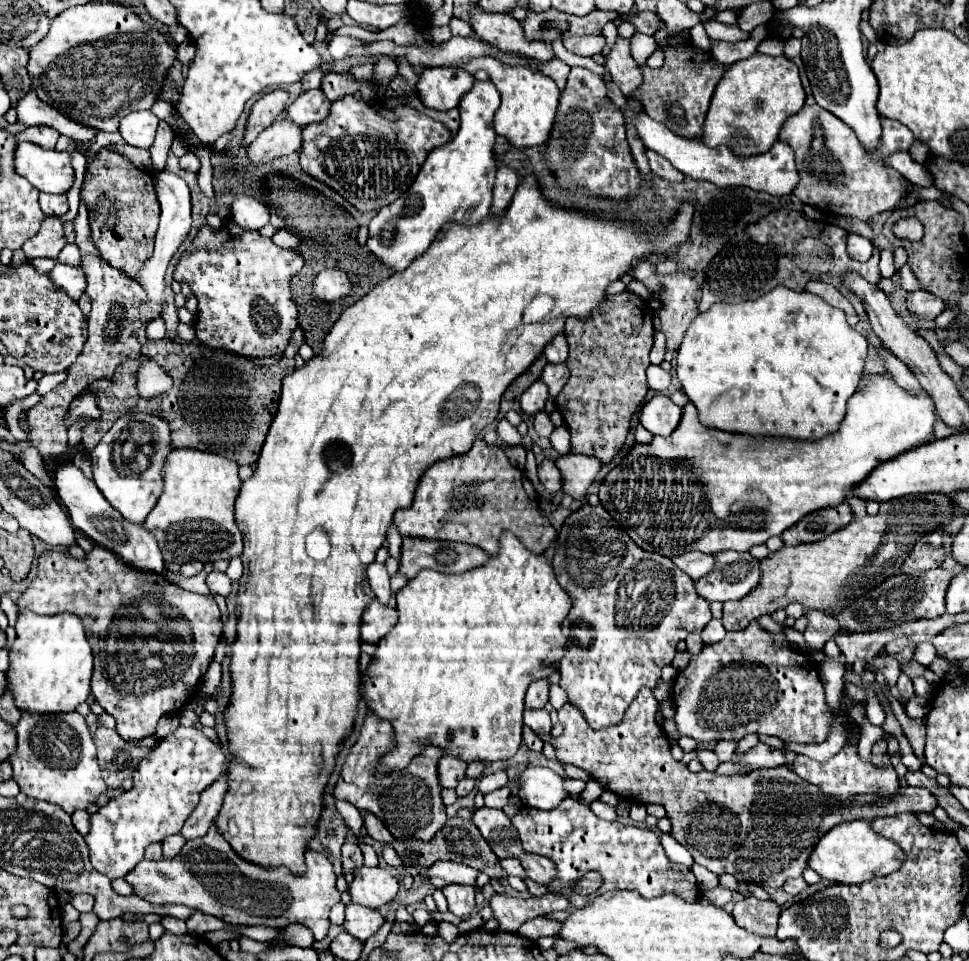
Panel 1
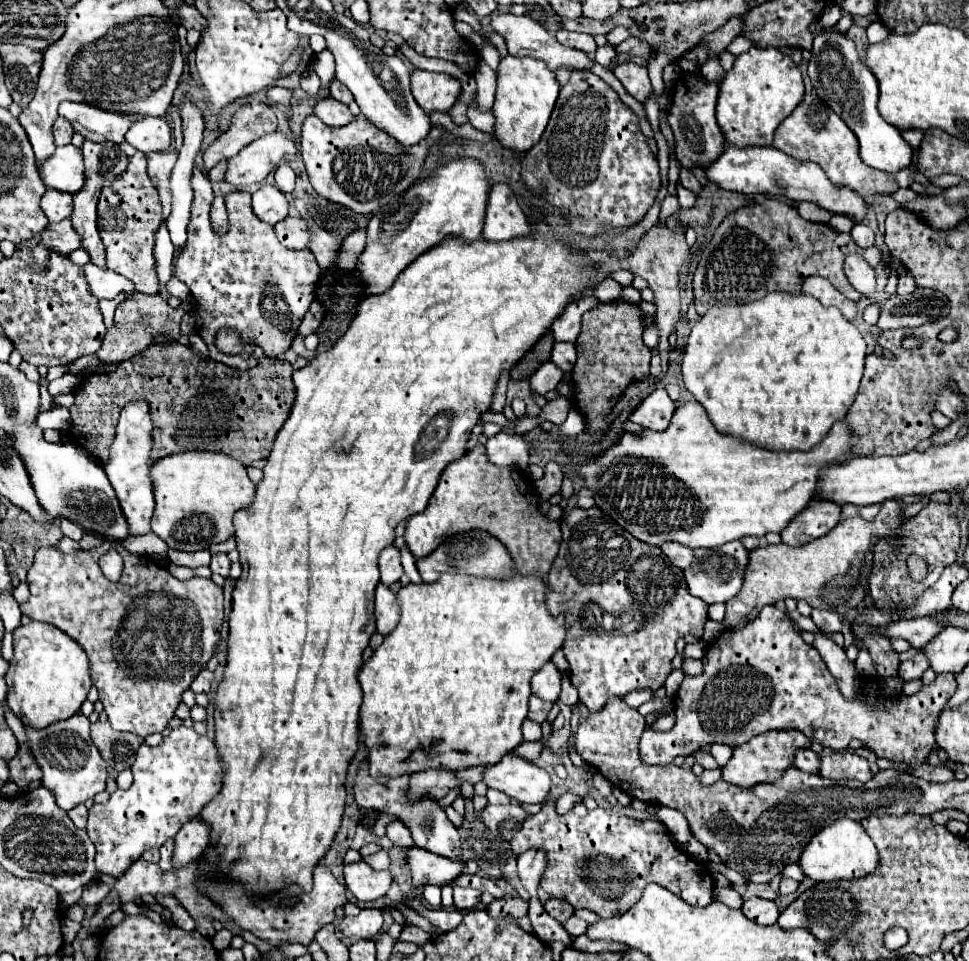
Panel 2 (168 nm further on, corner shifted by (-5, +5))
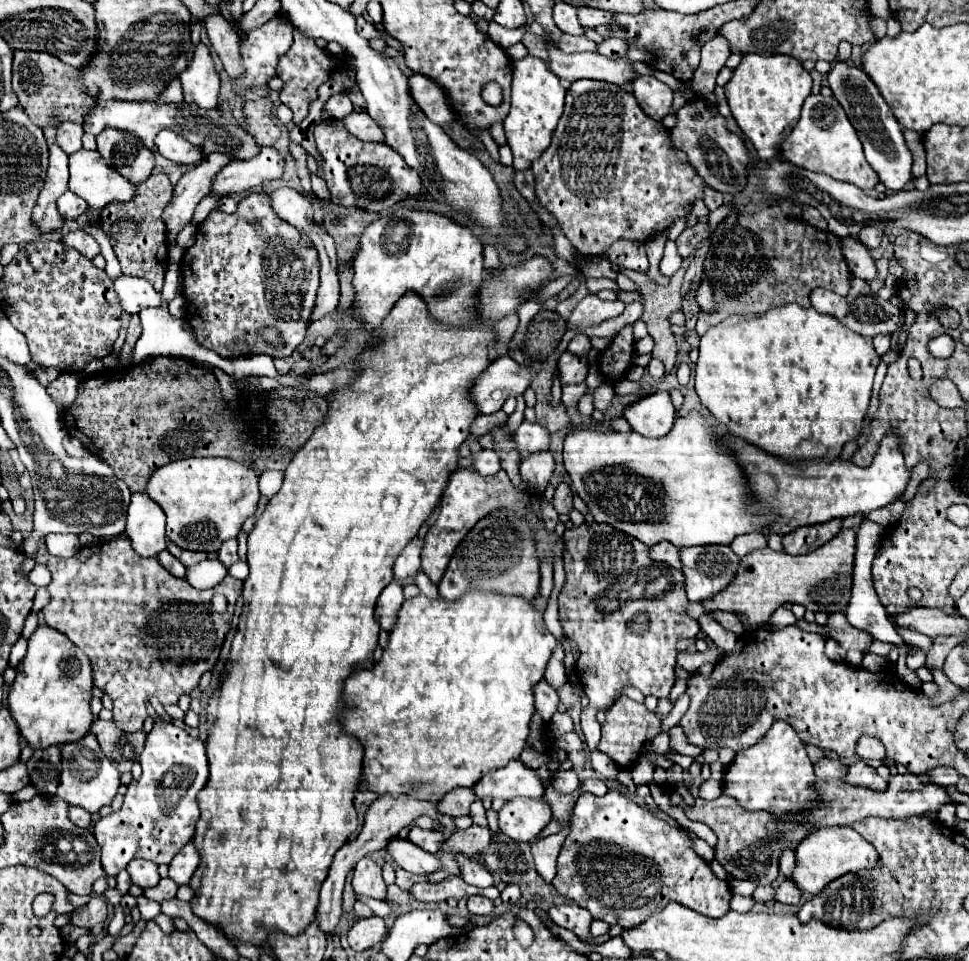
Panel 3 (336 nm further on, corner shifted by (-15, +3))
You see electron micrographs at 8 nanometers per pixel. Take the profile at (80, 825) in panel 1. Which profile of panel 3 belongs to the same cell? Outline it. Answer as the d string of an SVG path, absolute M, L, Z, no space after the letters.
M69 807L69 817L71 817L71 821L73 821L77 827L83 827L83 829L89 829L89 827L91 827L91 813L87 813L85 809Z

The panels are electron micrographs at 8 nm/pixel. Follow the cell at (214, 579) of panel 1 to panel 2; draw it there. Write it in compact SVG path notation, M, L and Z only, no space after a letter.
M215 553L211 557L211 565L209 567L211 567L213 573L219 573L223 577L229 577L229 565L231 565L231 561L229 561L229 557L225 553Z

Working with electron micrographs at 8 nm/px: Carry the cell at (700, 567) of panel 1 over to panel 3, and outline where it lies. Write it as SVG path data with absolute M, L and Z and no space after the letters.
M661 541L657 545L651 547L651 559L653 561L665 561L675 569L681 569L681 561L679 561L679 547L671 545L669 541Z

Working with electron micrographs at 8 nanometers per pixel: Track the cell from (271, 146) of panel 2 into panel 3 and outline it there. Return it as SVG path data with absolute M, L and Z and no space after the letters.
M261 147L261 153L247 161L231 161L213 181L211 193L235 195L259 187L267 181L281 179L285 169L285 159L275 147Z

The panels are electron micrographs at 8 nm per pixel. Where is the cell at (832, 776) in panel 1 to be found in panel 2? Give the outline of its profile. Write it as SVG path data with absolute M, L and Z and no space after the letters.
M829 753L821 757L819 775L827 779L857 779L863 783L873 777L867 759L859 757L857 753Z

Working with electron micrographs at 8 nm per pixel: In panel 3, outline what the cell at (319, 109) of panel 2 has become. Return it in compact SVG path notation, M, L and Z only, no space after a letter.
M351 111L341 119L347 131L351 131L361 141L383 141L383 131L371 117L367 117L365 111Z

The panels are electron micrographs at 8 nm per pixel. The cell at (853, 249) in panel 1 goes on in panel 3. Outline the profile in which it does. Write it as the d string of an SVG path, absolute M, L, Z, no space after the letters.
M865 227L859 231L859 241L869 247L869 249L875 249L881 245L881 237L883 237L883 231L879 229L873 229L873 227Z

